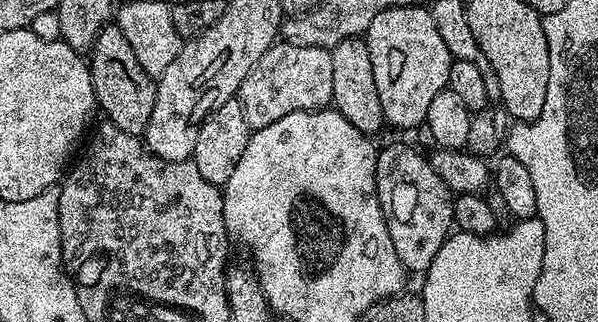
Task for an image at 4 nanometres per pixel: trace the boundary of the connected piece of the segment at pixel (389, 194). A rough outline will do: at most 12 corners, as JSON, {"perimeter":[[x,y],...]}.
{"perimeter":[[423,150],[376,152],[376,192],[409,272],[454,227],[453,191]]}

